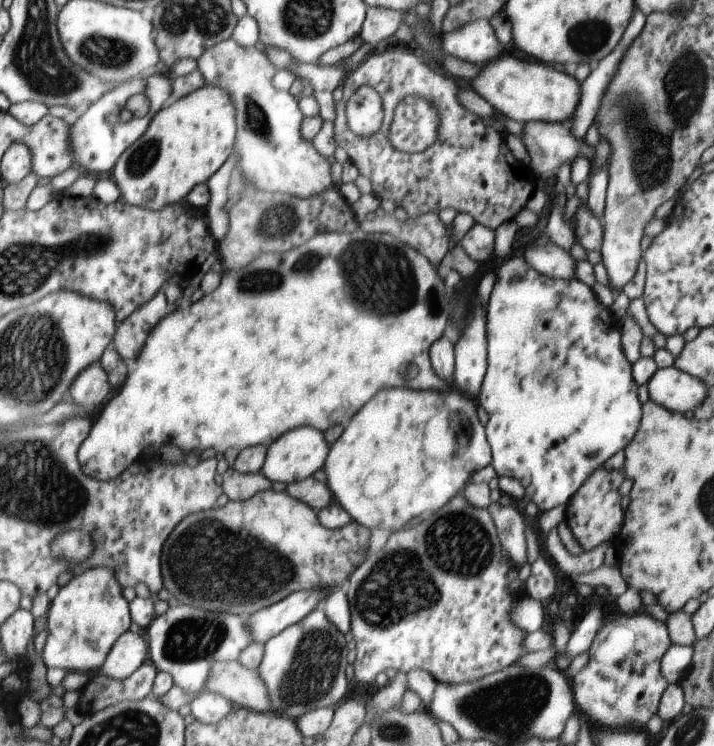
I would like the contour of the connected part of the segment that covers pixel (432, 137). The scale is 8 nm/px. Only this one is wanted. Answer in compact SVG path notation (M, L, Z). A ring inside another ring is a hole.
M409 96L394 109L388 140L398 152L419 153L436 143L440 113L429 99Z

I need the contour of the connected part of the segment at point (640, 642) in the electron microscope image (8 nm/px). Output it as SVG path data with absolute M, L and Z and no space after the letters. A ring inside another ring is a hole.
M641 611L636 614L619 616L619 618L605 623L597 632L591 642L586 664L578 674L569 679L574 706L590 727L628 729L633 724L642 729L652 719L657 710L657 702L669 684L660 672L661 658L671 644L665 626L666 624L657 622L655 618Z

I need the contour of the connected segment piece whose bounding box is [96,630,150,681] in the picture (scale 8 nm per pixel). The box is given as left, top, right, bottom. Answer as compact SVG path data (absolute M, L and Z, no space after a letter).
M129 630L117 640L104 667L96 674L123 681L129 679L129 676L132 676L149 659L150 649L147 640L141 634Z

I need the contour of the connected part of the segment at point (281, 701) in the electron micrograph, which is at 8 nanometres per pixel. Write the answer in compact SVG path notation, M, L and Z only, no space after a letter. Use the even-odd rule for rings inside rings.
M322 607L311 610L300 622L290 625L281 633L269 638L264 643L261 663L255 669L260 673L260 678L268 689L269 697L272 698L273 712L297 720L317 708L337 706L341 698L347 696L347 682L343 674L347 666L347 652L344 634L339 633L327 620Z

